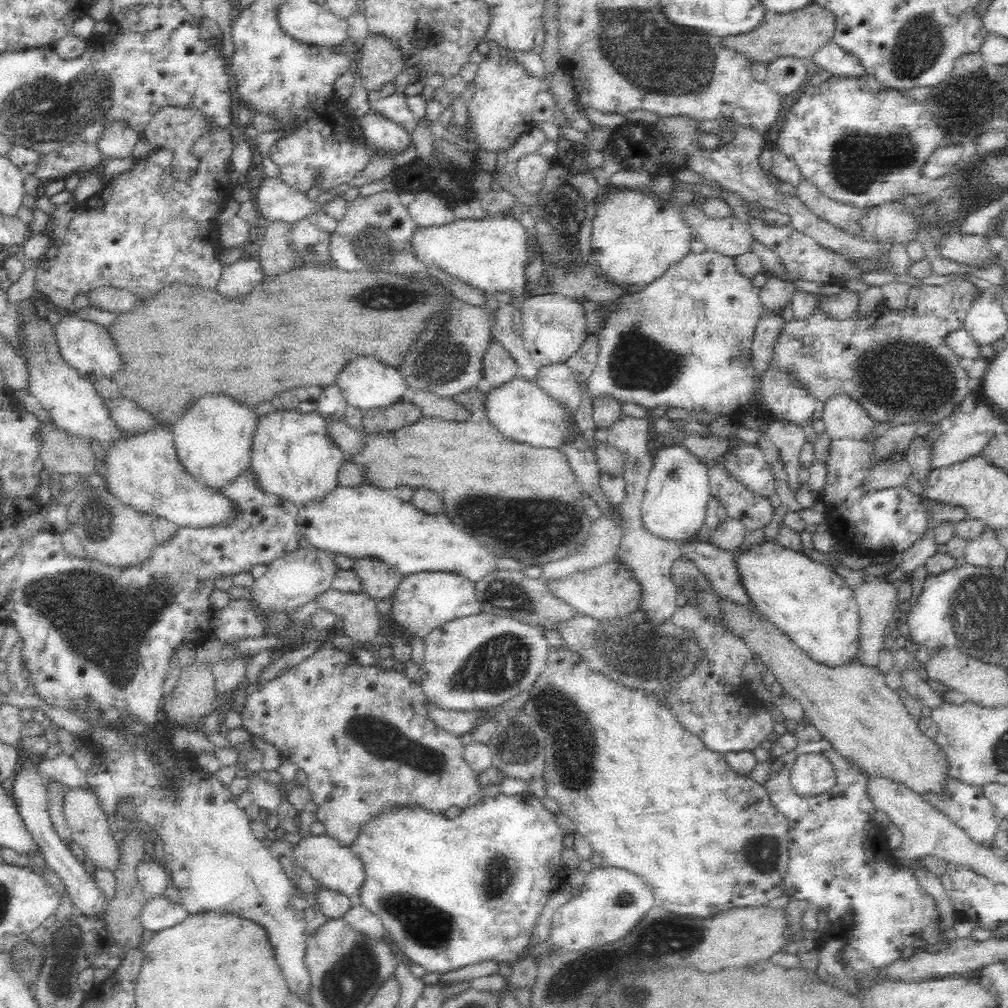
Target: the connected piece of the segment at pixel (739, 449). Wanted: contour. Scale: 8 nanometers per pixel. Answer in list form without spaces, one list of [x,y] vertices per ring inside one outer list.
[[[727,438],[727,450],[718,457],[716,464],[752,491],[768,496],[774,494],[775,481],[758,443]]]

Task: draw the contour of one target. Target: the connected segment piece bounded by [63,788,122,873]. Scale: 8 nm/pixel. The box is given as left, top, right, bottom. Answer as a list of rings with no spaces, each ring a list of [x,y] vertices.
[[[84,788],[66,789],[64,800],[64,816],[74,835],[74,841],[82,848],[87,860],[92,861],[100,870],[118,872],[122,868],[122,849],[120,849],[122,841],[119,837],[114,836],[108,825],[109,819],[98,807],[94,795]]]

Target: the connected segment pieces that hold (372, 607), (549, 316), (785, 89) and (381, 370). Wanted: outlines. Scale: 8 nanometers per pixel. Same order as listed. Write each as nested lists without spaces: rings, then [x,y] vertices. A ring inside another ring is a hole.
[[[328,588],[313,601],[322,609],[336,611],[342,618],[343,632],[352,639],[368,642],[378,633],[376,602],[364,591],[347,593]]]
[[[557,294],[527,297],[521,302],[524,344],[538,370],[546,365],[566,363],[579,348],[587,332],[582,304]]]
[[[792,56],[776,58],[767,65],[765,83],[782,98],[794,96],[809,83],[808,61]]]
[[[360,354],[360,356],[350,358],[340,368],[340,372],[336,374],[334,382],[340,386],[342,396],[345,399],[348,398],[346,400],[348,404],[362,410],[386,406],[392,401],[399,399],[402,395],[410,393],[404,377],[400,376],[400,372],[398,372],[398,368],[396,366],[388,366],[386,362],[382,362],[382,358],[378,358],[374,354]]]

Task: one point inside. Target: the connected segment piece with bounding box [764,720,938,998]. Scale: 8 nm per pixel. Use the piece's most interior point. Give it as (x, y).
(839, 861)

